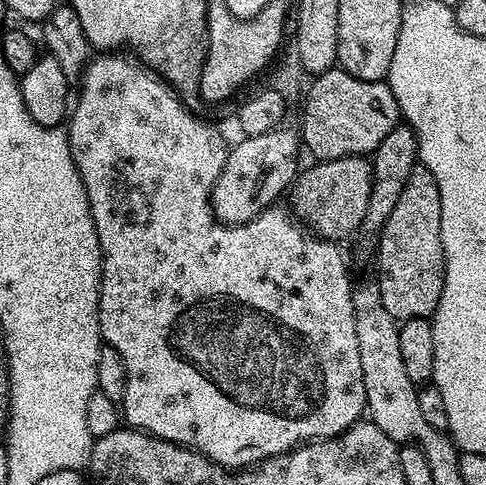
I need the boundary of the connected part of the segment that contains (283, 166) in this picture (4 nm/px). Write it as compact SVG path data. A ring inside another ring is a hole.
M275 128L263 134L251 134L243 137L229 147L228 158L231 163L242 162L242 178L238 174L223 173L213 191L214 217L219 222L237 224L255 218L267 206L273 206L278 197L289 191L293 181L300 173L298 166L298 150L300 151L300 134L297 129L282 130ZM238 190L238 194L236 191Z

